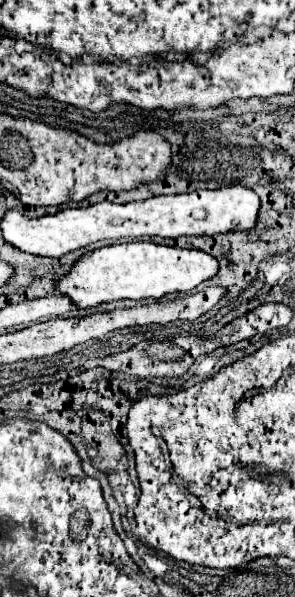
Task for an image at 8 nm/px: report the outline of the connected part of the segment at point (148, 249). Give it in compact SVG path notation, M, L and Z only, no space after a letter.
M131 242L131 244L111 244L83 254L71 270L55 278L55 294L71 298L77 308L97 306L111 300L143 300L161 298L169 292L191 292L203 280L215 276L219 264L213 256L201 250L185 250L177 246L159 246L153 242Z

